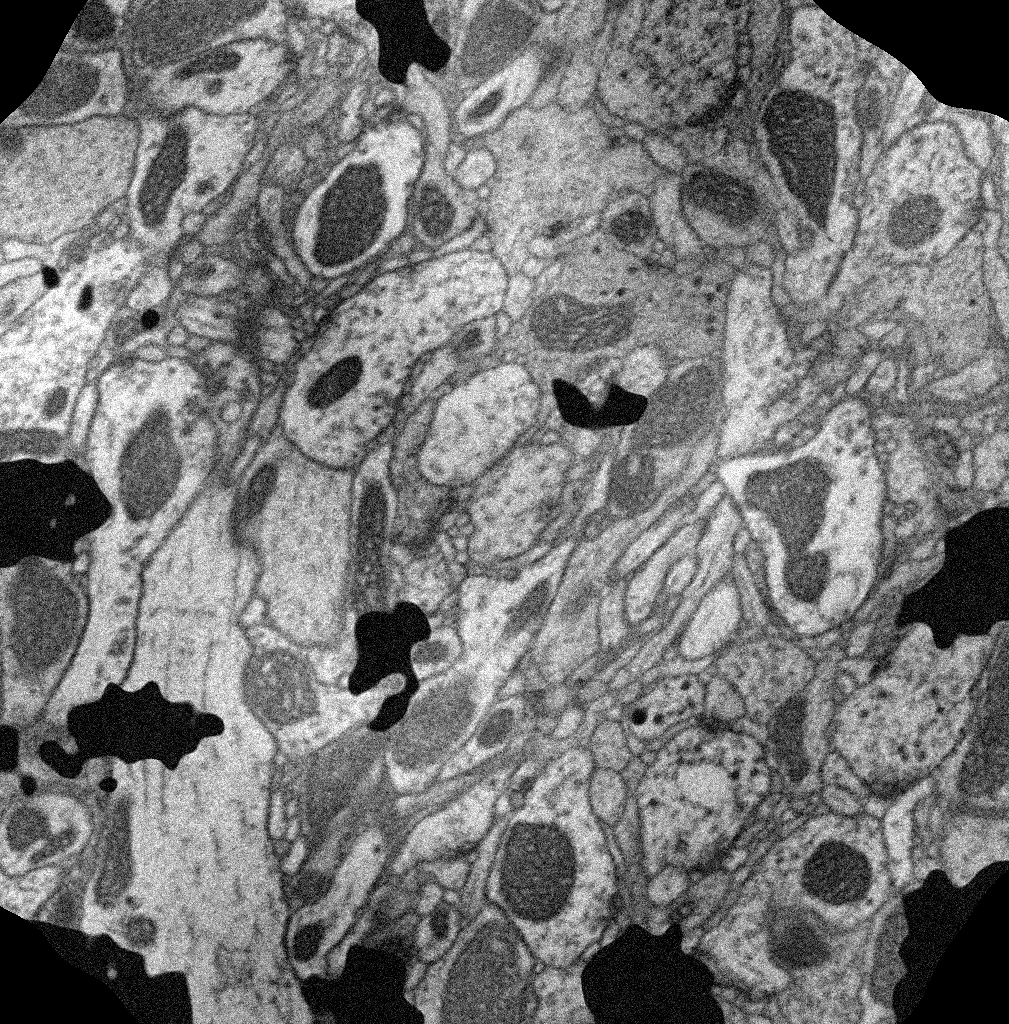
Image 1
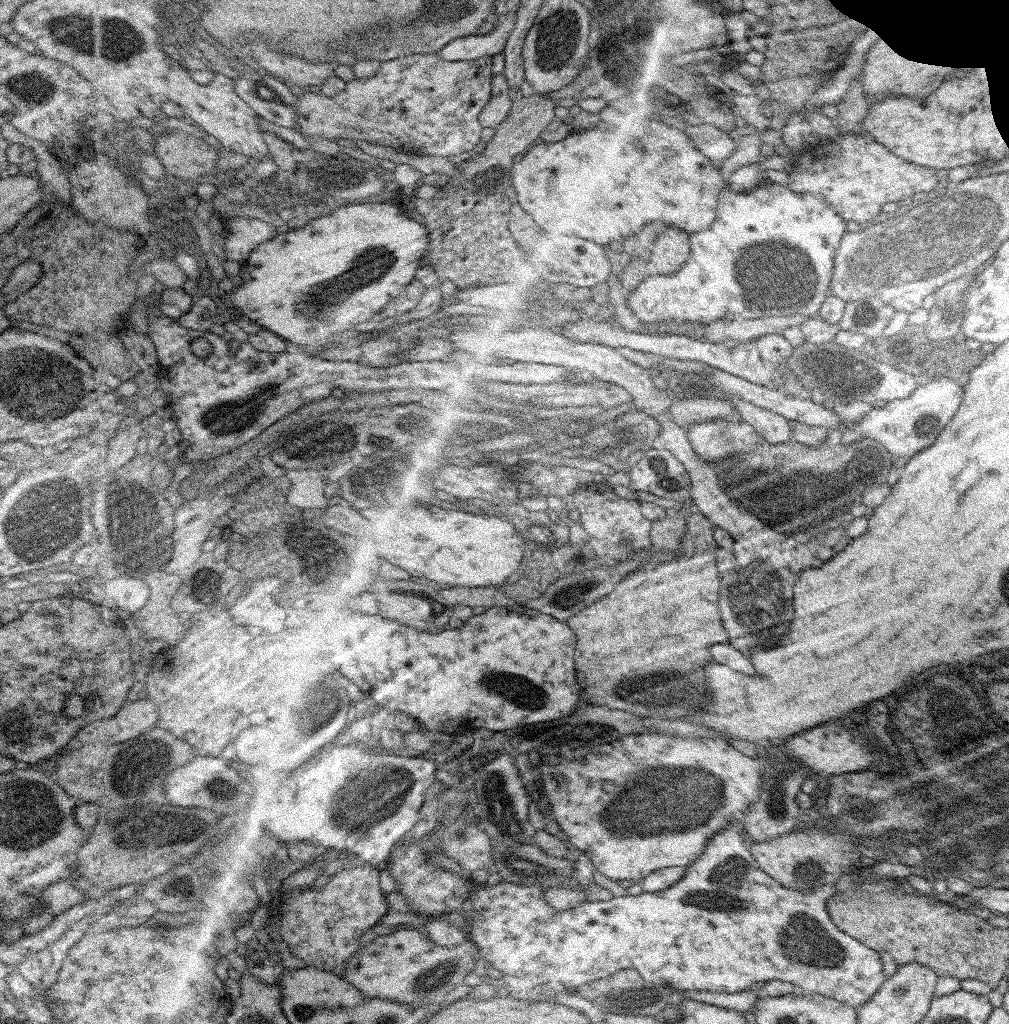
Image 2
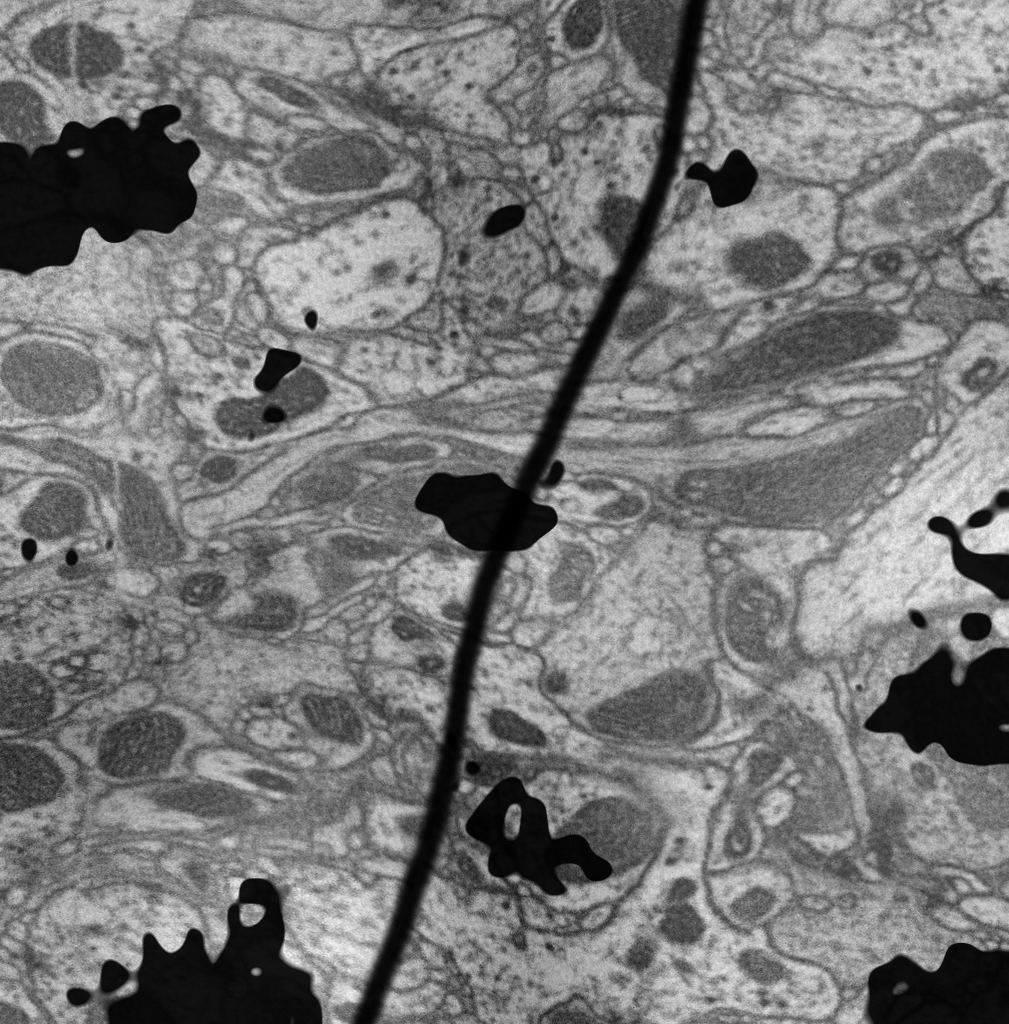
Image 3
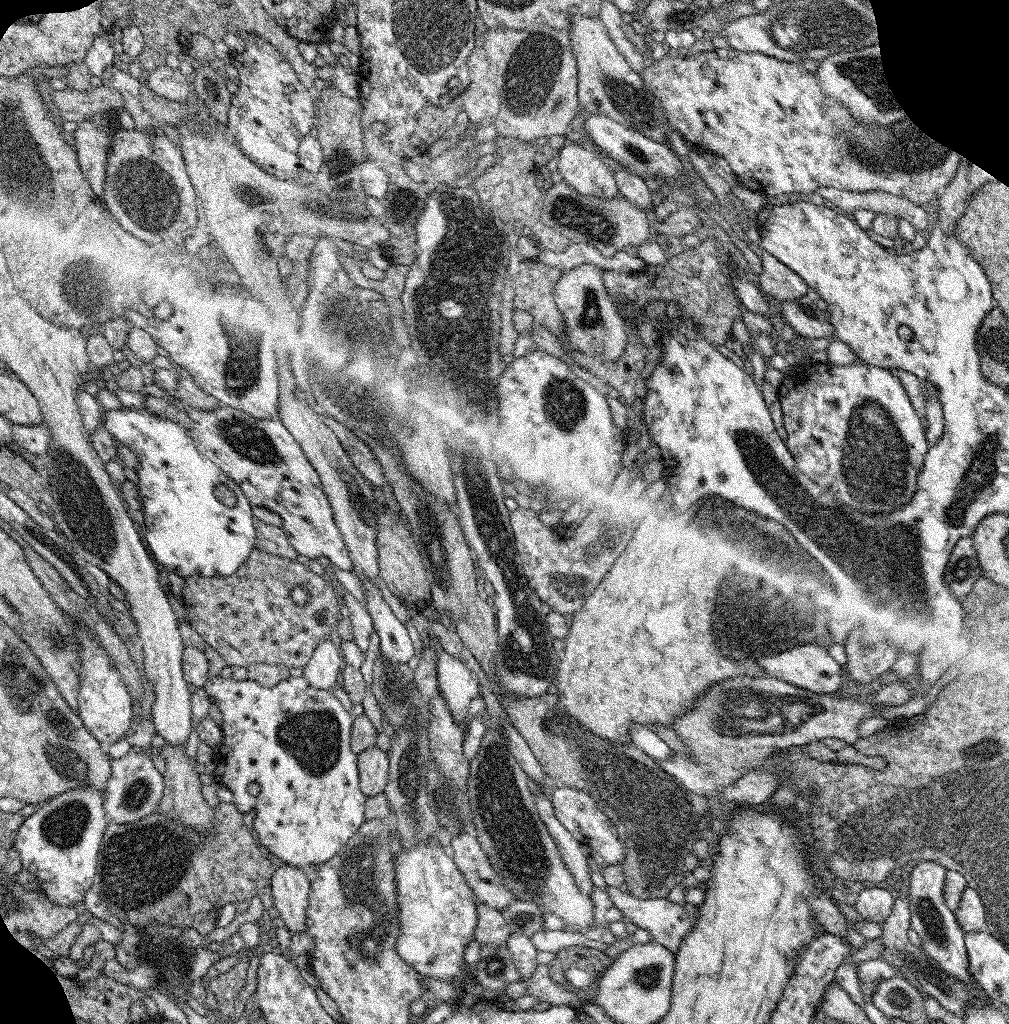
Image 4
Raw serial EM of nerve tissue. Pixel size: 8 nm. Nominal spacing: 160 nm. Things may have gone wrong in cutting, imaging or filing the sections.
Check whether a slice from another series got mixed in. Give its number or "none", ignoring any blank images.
none

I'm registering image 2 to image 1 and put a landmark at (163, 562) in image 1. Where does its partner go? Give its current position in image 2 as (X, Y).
(742, 740)

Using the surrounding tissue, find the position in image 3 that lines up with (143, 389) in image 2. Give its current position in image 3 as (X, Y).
(156, 386)

